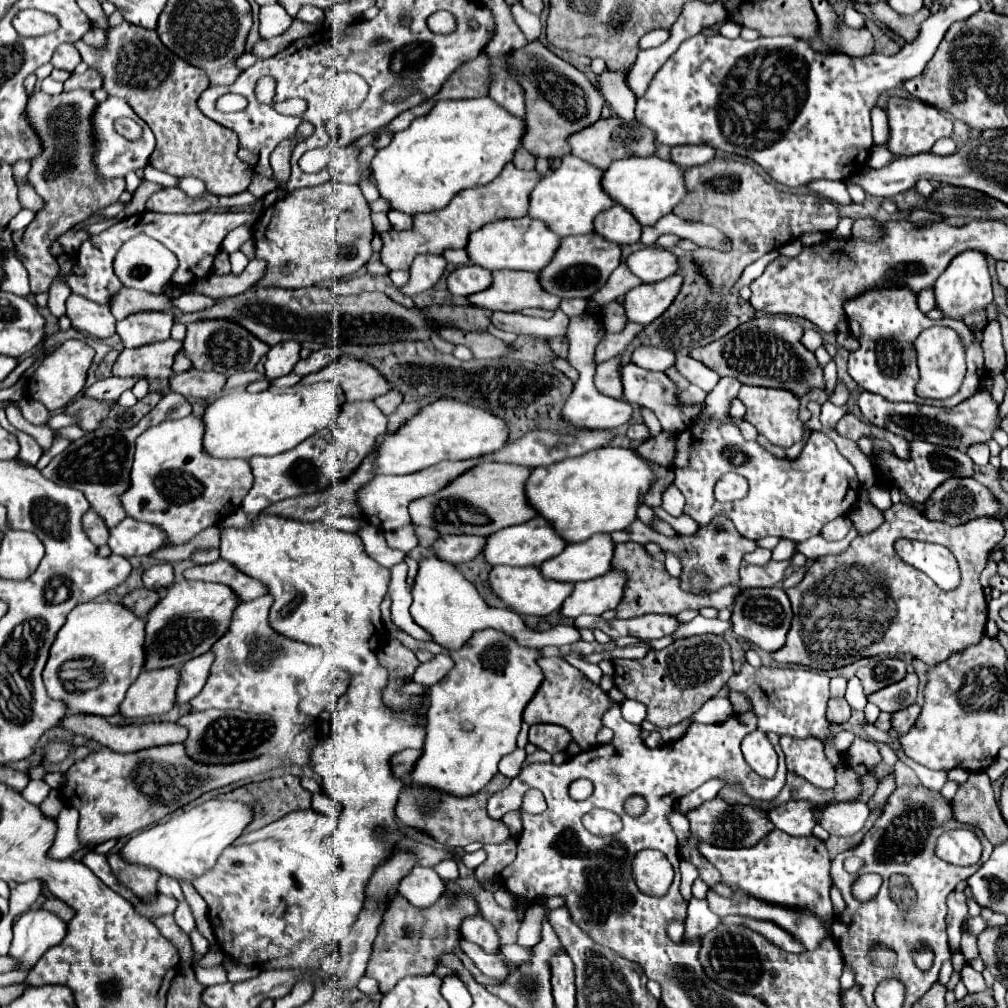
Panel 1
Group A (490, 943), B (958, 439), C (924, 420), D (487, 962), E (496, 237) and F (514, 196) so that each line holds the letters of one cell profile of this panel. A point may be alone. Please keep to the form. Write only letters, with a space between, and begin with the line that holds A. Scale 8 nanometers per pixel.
A
B C
D
E
F

